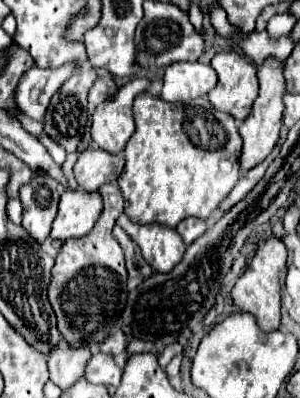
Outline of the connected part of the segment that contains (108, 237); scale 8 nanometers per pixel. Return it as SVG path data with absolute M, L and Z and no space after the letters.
M113 183L99 187L97 193L103 197L103 211L95 227L89 231L89 235L63 243L49 285L49 301L55 309L61 335L67 339L67 343L91 343L91 349L97 349L97 345L107 337L109 329L117 323L127 299L123 249L111 233L117 217L123 213L123 195Z

